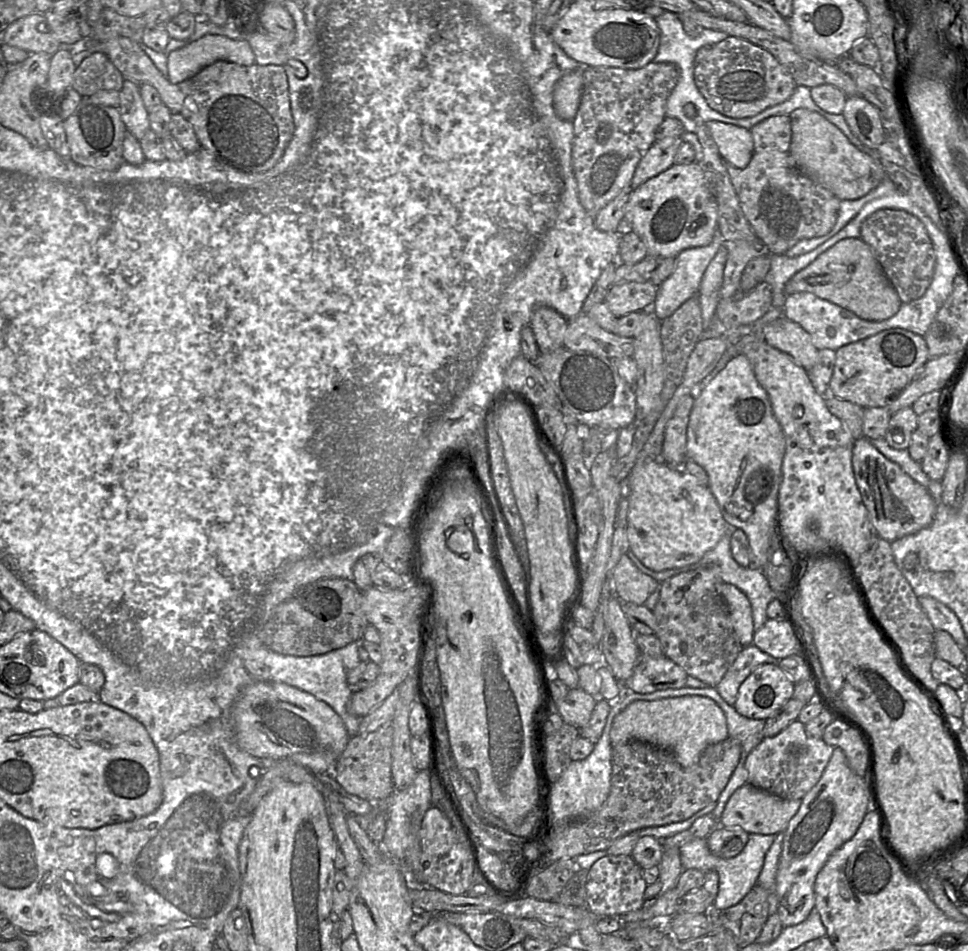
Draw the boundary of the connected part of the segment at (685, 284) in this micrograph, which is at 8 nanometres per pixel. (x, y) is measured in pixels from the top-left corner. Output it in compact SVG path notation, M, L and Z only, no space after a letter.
M717 228L709 245L688 248L677 255L676 267L672 274L658 287L656 298L652 305L652 311L660 320L672 315L684 302L698 294L702 277L708 265L724 243L724 239Z

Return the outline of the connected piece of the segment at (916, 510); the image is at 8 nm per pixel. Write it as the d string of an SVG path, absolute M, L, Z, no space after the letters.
M864 436L854 440L852 466L871 527L878 537L892 543L932 523L936 503L927 489L913 480L899 465L884 457L873 446L871 440Z

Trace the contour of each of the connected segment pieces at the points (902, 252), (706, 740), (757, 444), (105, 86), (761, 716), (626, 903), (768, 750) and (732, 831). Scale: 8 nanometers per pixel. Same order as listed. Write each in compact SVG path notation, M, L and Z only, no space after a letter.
M880 209L861 225L861 236L875 256L902 303L920 298L929 287L936 265L936 255L924 224L903 210Z
M699 695L663 698L655 701L636 700L614 718L611 732L612 748L630 740L640 740L670 752L683 767L696 764L702 752L711 744L729 737L726 717L722 709L710 698Z
M738 354L709 382L691 393L694 404L687 427L686 455L707 472L709 489L723 518L729 526L741 529L747 536L751 551L751 567L763 569L773 536L778 531L778 492L782 481L785 453L783 431L775 419L766 391L760 386L748 358Z
M94 53L77 66L72 89L82 97L91 97L101 90L120 91L125 78L104 53Z
M764 664L741 684L733 707L746 718L766 721L793 698L794 686L777 664Z
M605 855L588 870L586 906L600 917L619 916L640 909L644 904L647 883L642 867L631 855Z
M797 719L776 736L763 738L750 752L745 762L747 783L782 799L802 800L821 779L833 749L823 738L810 737Z
M719 826L706 837L706 841L713 855L730 859L741 853L748 842L749 835L741 828Z

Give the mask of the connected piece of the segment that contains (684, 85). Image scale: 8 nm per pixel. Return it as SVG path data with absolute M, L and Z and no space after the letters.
M689 64L686 68L685 75L680 72L677 85L672 90L666 102L666 117L679 119L685 129L685 132L695 133L697 125L684 113L684 106L691 101L690 92L693 91L694 68L690 68Z

